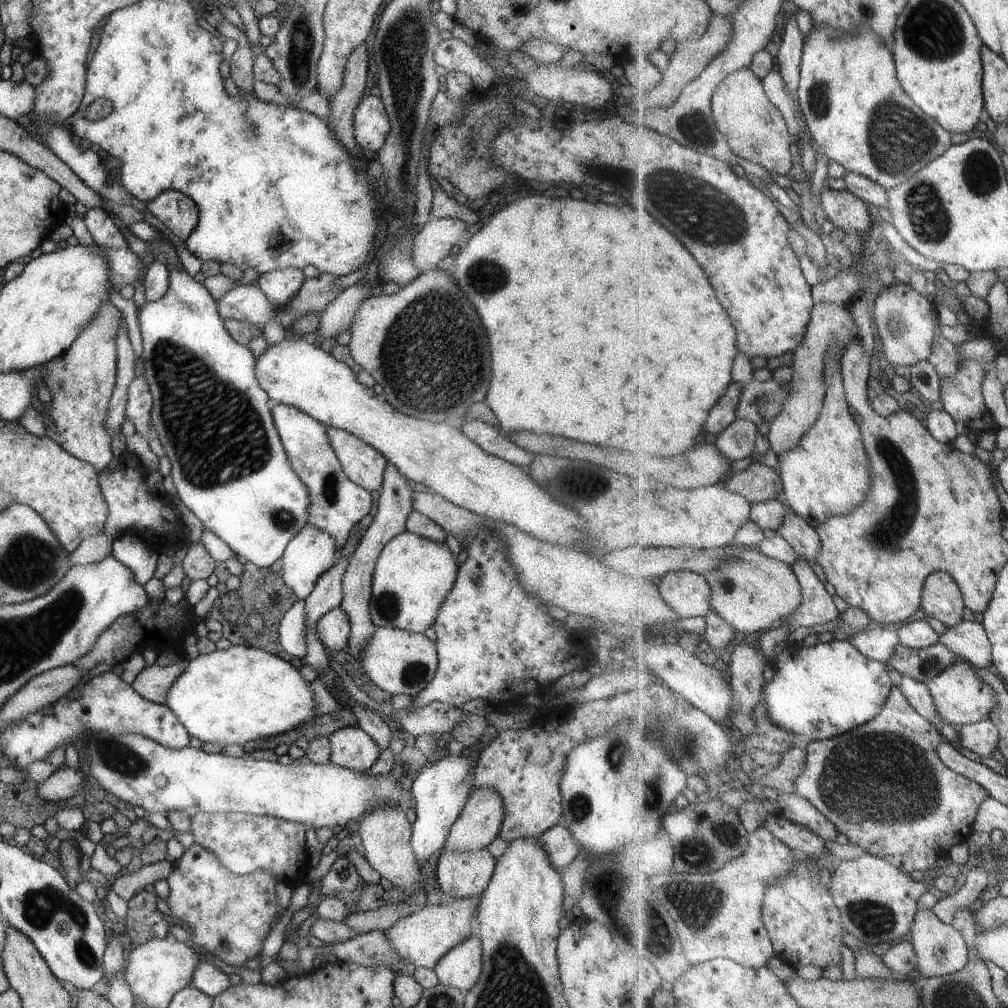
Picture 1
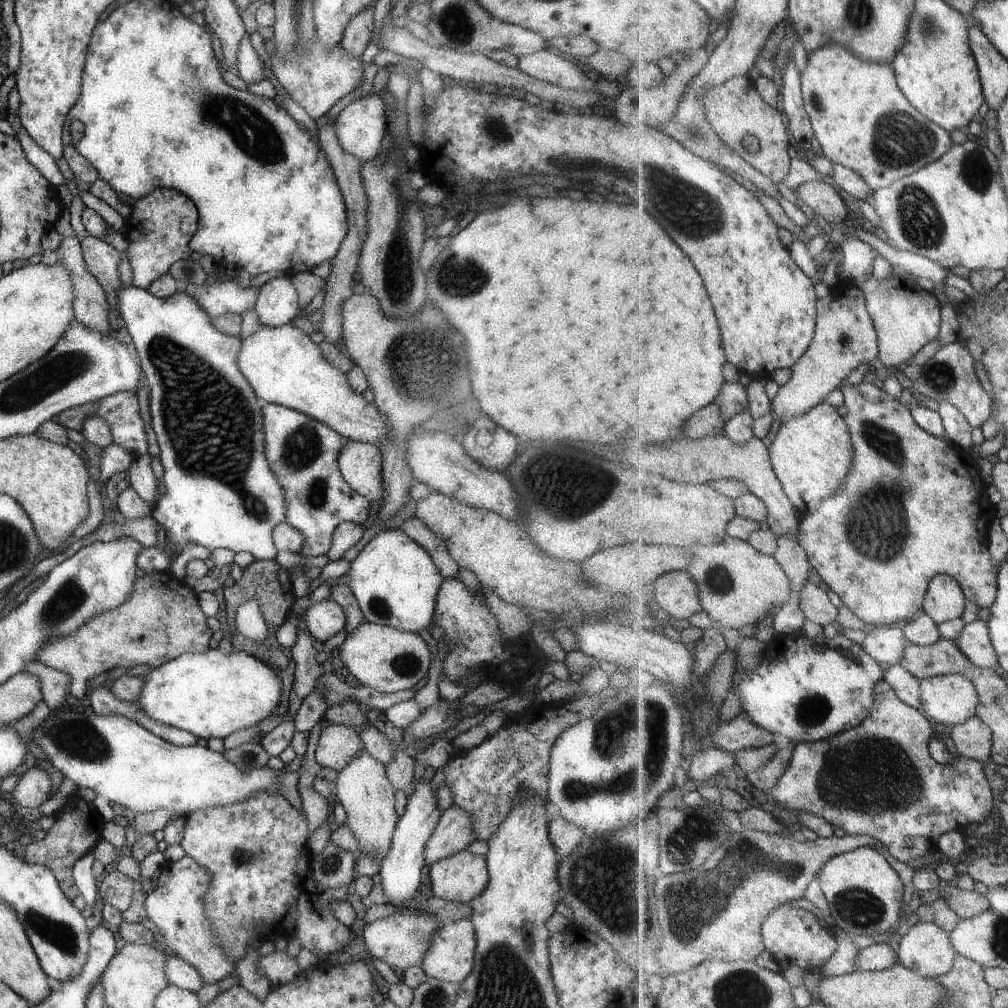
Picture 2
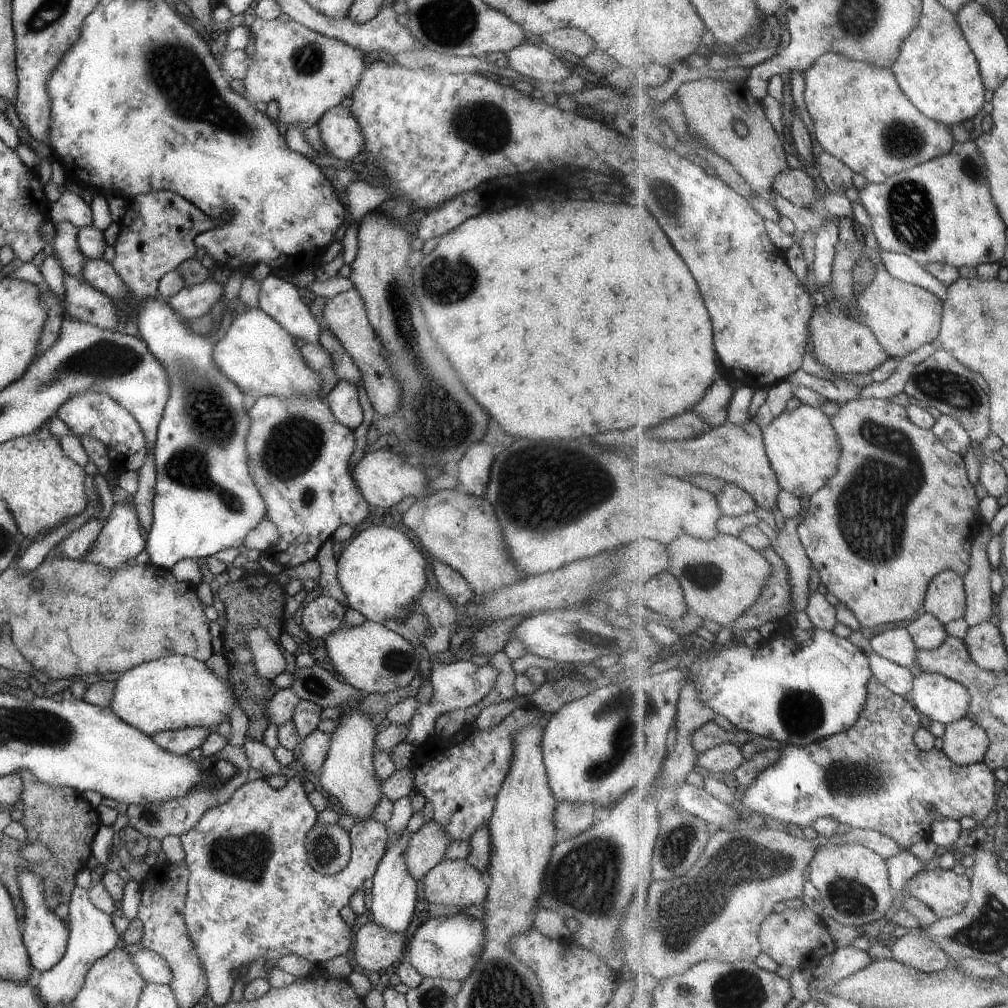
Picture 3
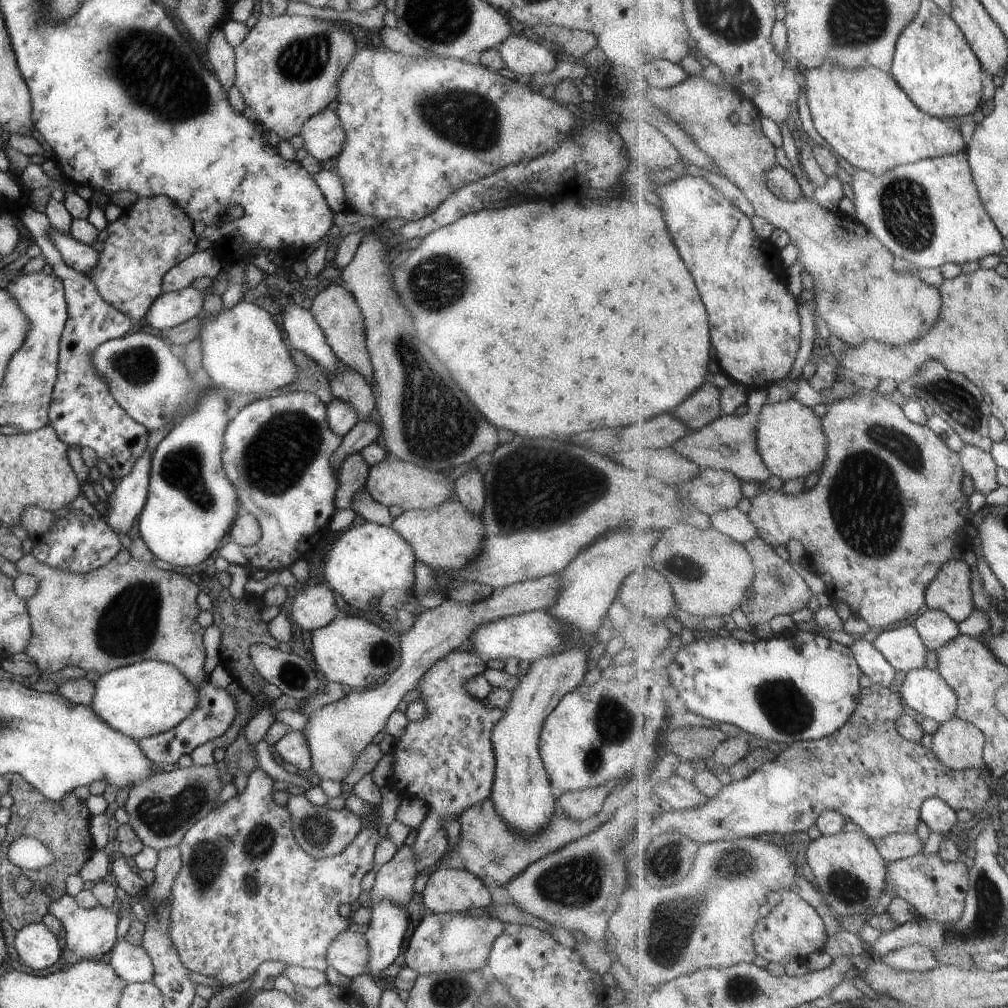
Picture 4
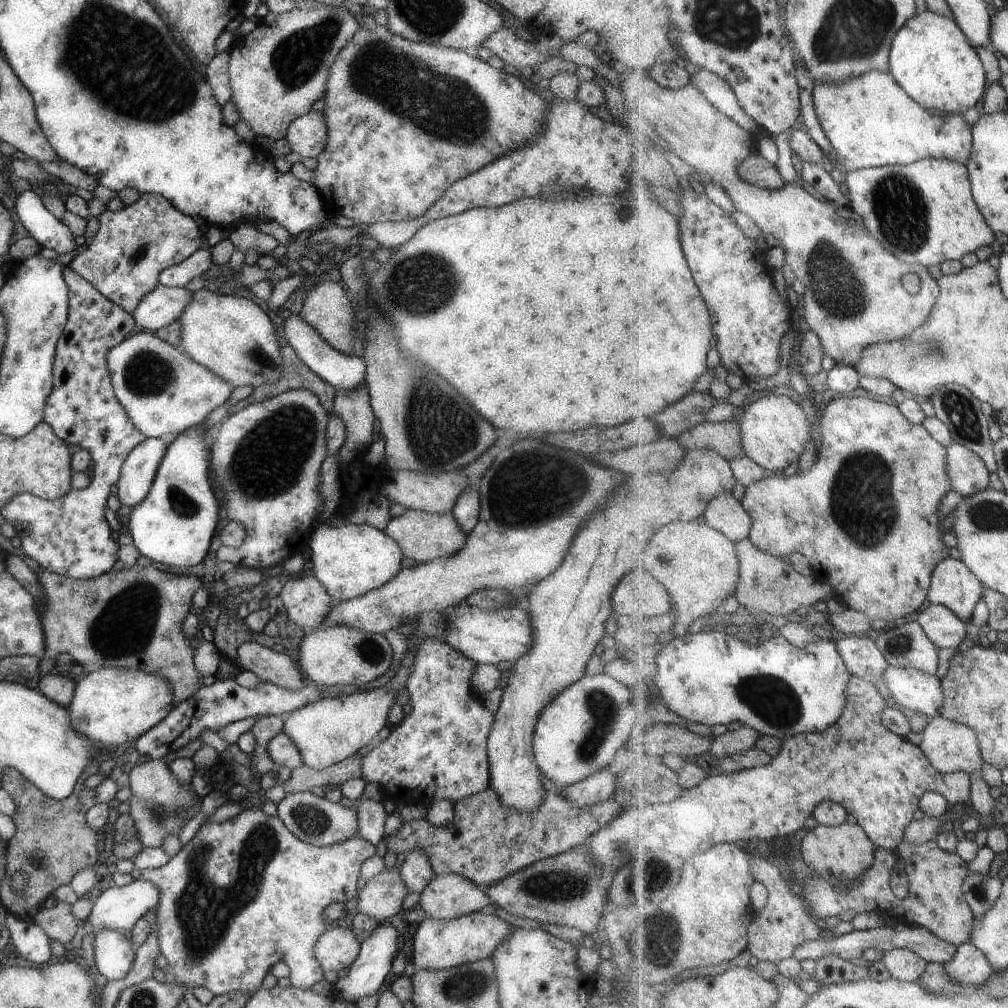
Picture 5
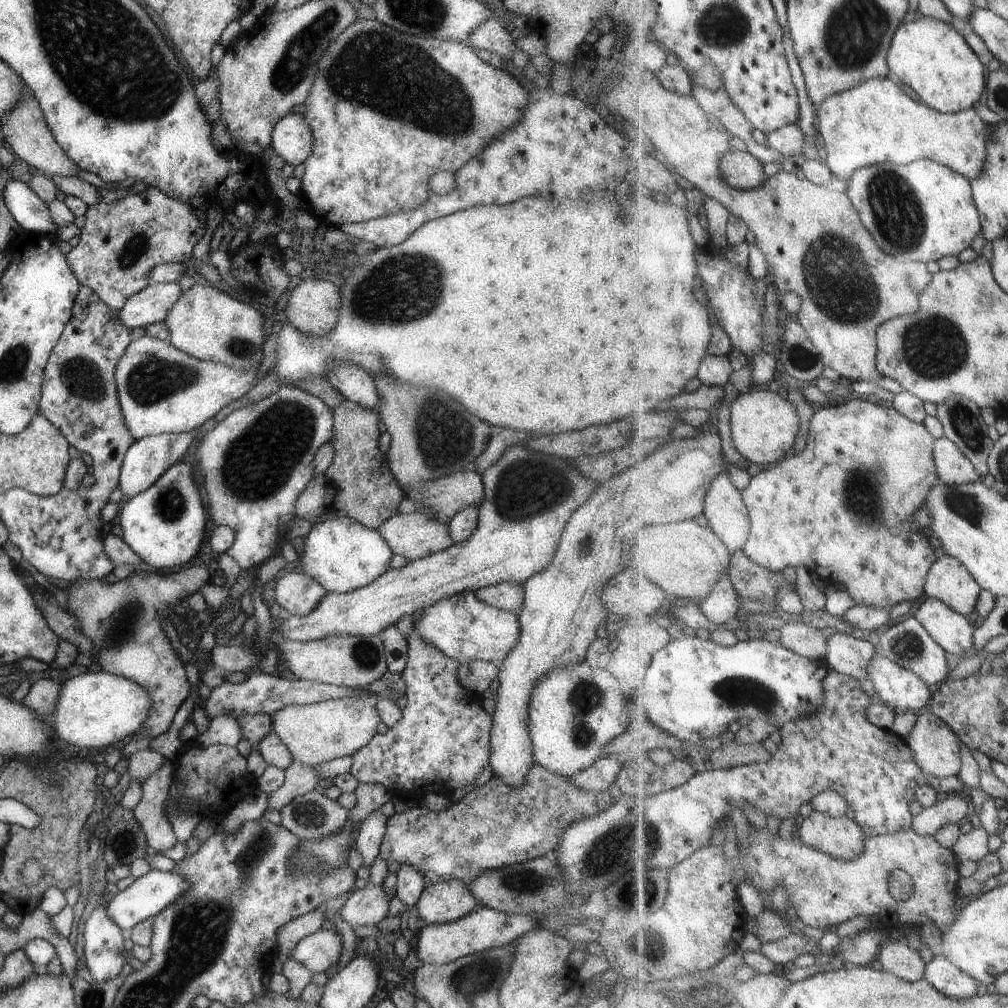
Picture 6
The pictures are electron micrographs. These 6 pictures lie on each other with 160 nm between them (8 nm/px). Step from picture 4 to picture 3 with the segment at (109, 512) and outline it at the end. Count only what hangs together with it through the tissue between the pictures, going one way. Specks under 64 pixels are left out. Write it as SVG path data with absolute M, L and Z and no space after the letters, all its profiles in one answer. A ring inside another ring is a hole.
M114 503L97 538L93 539L78 561L114 571L125 565L129 558L137 556L145 545L145 540L139 532L139 522L133 503L127 505Z

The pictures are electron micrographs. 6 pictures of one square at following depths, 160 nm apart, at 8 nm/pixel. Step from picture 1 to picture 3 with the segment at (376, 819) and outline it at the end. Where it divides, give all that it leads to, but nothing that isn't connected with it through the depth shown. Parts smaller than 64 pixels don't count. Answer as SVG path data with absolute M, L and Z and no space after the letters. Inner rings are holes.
M353 711L348 715L344 712L337 719L341 724L337 726L335 732L330 734L330 743L326 752L325 760L321 765L319 782L321 788L328 795L333 796L338 801L338 810L345 812L353 817L354 822L367 821L371 819L371 812L375 805L381 800L382 794L379 792L380 780L376 777L374 766L372 765L372 756L375 749L374 738L379 726L375 725L364 713Z

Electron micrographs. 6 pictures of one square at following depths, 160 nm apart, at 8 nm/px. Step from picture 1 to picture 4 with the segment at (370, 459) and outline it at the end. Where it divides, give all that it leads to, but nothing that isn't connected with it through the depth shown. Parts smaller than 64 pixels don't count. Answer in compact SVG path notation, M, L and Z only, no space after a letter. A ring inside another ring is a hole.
M387 454L383 460L368 467L365 488L371 498L386 506L393 504L402 510L426 509L453 496L453 481L445 471L430 471L429 469L411 464Z

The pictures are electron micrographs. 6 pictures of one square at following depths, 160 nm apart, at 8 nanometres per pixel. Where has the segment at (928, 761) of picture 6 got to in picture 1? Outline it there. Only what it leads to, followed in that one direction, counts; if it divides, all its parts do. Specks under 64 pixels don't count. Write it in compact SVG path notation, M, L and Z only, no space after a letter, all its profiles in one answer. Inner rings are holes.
M991 718L983 719L978 723L963 725L959 741L982 757L993 757L998 754L1000 730Z

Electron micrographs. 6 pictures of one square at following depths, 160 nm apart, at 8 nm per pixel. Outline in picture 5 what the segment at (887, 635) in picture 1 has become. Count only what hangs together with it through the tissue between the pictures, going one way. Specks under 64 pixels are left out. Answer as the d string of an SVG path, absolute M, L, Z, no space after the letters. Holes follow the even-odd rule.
M918 621L887 627L876 633L874 639L890 666L913 667L936 676L939 650Z

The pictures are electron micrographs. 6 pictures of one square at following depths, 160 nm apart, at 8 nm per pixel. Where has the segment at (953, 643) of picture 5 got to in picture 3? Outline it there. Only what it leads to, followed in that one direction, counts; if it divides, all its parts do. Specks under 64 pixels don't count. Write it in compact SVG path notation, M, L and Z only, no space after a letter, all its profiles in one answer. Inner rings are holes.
M927 612L907 627L919 649L930 651L939 648L949 637L940 619Z

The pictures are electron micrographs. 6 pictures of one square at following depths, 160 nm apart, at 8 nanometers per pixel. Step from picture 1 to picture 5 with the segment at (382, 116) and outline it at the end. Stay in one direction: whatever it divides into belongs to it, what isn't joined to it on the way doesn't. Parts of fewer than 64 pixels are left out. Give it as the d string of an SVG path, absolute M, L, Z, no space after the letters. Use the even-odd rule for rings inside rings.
M310 111L289 122L284 139L302 159L316 158L325 148L326 133L323 114Z

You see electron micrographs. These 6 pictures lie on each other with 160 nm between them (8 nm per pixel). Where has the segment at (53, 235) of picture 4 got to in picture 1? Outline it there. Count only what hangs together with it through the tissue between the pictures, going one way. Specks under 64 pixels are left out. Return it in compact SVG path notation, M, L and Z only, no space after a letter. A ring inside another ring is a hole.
M177 263L174 264L168 264L166 266L168 270L168 287L167 290L163 293L163 296L156 301L148 303L145 301L137 310L136 310L136 317L137 322L139 323L140 328L140 335L142 336L142 353L140 357L143 361L144 370L141 376L144 377L144 379L147 381L147 386L149 387L149 394L152 396L152 407L150 410L150 419L155 427L157 438L159 439L159 442L161 443L161 446L163 447L163 450L165 450L166 457L168 458L170 464L171 464L171 480L173 481L173 484L175 486L175 490L177 493L177 500L180 500L191 512L195 514L195 516L200 520L203 526L203 530L211 531L212 533L215 533L227 546L230 546L234 552L234 554L237 555L237 557L241 561L249 561L250 563L253 563L254 565L257 565L258 567L267 567L275 560L280 558L280 556L283 554L283 551L285 550L286 544L295 536L301 529L304 528L306 523L308 522L308 506L309 506L309 491L307 490L307 487L304 485L304 482L299 478L299 475L292 469L292 466L289 464L288 458L286 457L286 452L284 451L284 448L282 447L279 435L277 434L275 425L273 424L272 414L270 411L270 408L267 407L267 400L270 398L267 396L267 393L258 385L256 374L254 373L254 366L256 358L251 354L251 351L244 346L241 346L240 344L237 344L230 336L229 333L225 330L225 327L223 326L223 319L219 316L216 302L211 297L211 294L203 287L203 283L196 282L193 277L187 275L187 271L181 266L179 266ZM124 534L112 539L112 557L127 567L132 574L133 582L143 586L155 572L156 552L138 535Z

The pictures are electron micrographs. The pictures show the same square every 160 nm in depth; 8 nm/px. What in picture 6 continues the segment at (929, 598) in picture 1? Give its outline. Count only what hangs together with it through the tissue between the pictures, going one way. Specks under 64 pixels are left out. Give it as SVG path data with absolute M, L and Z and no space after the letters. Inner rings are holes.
M949 554L938 558L932 566L924 592L928 598L941 599L967 618L976 617L981 593L982 588L976 578L958 558Z

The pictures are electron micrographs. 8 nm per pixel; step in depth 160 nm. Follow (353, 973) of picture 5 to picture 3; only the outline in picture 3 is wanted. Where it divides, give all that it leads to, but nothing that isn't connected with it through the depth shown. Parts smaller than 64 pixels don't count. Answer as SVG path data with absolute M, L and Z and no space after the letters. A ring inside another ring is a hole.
M405 828L401 830L398 837L386 848L382 857L378 860L375 872L372 876L371 887L371 921L379 926L385 927L385 930L403 933L413 914L415 906L415 888L417 884L415 879L409 874L404 861L405 847L408 845L412 833Z

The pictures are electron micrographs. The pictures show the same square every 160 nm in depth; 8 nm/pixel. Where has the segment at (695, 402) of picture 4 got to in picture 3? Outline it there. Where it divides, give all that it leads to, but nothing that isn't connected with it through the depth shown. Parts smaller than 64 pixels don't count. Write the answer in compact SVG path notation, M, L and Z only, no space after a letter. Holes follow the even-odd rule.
M719 377L712 388L708 390L704 400L693 411L699 413L713 426L723 426L729 422L728 408L732 404L735 392L736 390L733 390L733 386L725 378Z

